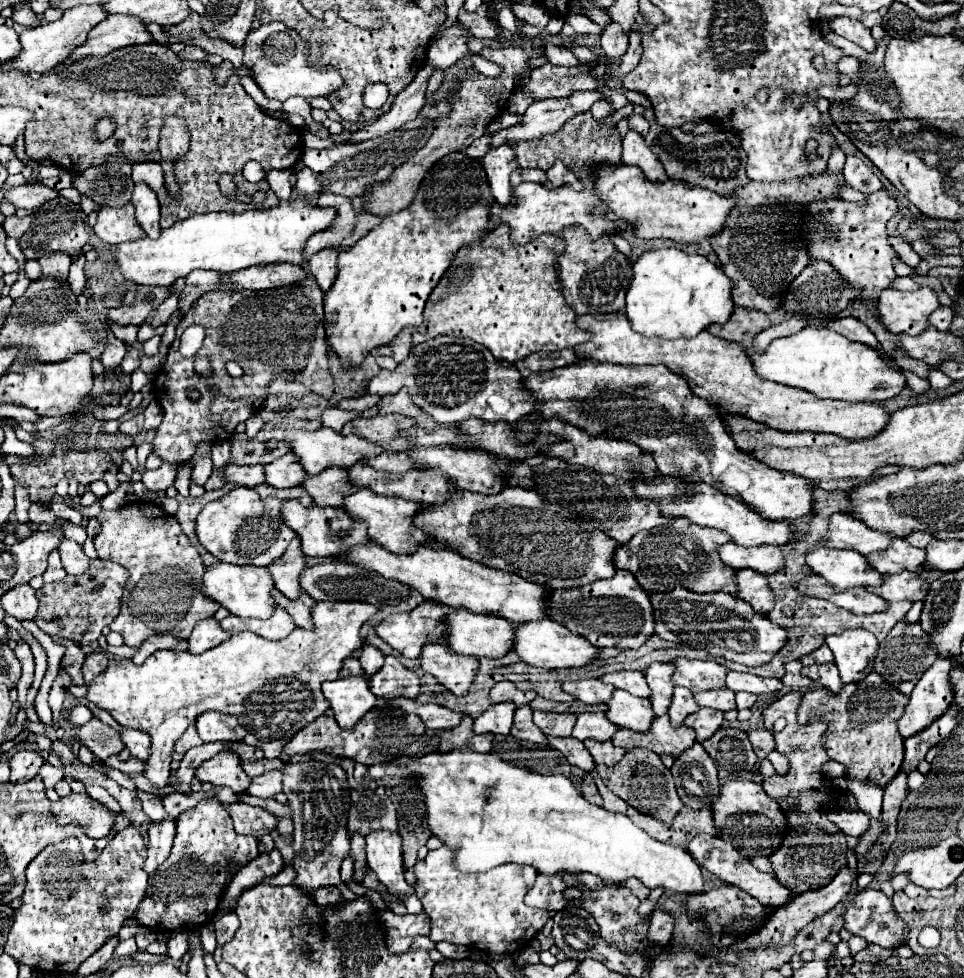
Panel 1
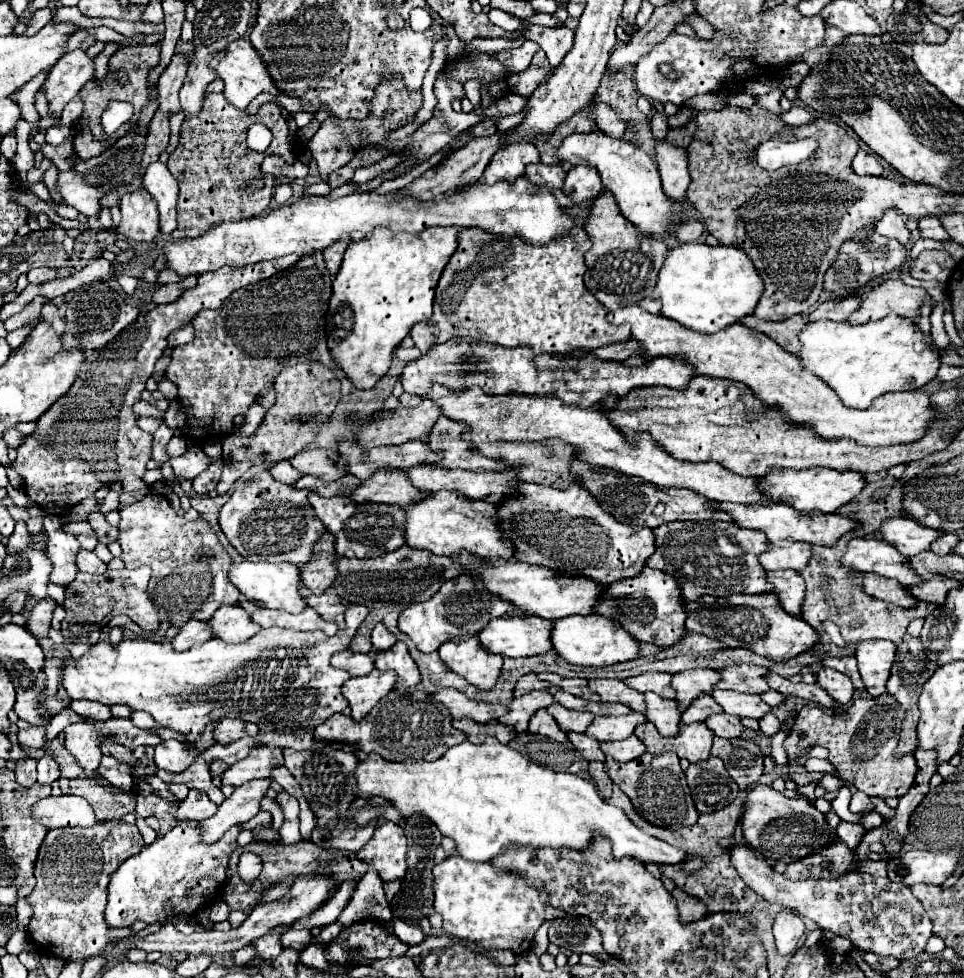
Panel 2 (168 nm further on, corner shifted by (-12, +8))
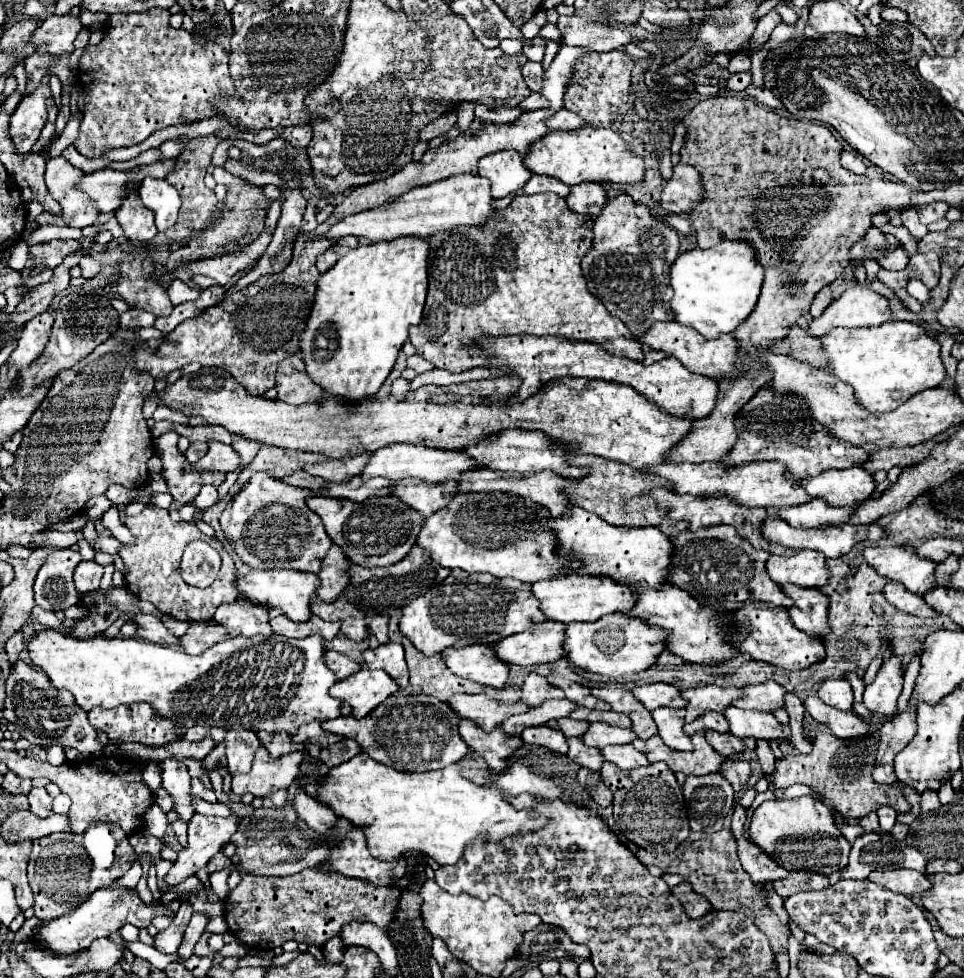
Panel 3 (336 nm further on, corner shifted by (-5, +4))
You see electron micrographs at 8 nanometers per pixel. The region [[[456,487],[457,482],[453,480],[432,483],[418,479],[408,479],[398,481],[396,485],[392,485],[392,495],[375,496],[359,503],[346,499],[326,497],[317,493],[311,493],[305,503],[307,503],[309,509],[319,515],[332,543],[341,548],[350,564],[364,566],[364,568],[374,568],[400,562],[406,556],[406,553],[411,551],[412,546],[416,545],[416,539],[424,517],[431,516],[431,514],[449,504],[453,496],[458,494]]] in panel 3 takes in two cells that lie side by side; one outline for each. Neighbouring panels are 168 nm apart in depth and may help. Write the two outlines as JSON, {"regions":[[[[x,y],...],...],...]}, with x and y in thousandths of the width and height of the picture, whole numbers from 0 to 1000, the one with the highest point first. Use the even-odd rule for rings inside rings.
{"regions":[[[[423,490],[407,496],[406,502],[418,515],[444,529],[466,515],[470,507],[475,505],[473,498],[474,493],[470,491],[448,494]]],[[[323,504],[316,511],[321,520],[331,527],[337,543],[343,550],[344,555],[354,560],[356,566],[363,577],[378,579],[378,581],[388,581],[404,579],[415,575],[421,565],[426,563],[428,557],[432,557],[432,551],[440,528],[432,524],[429,519],[424,519],[413,511],[411,507],[389,507],[377,511],[377,513],[365,513],[359,510],[350,510]]]]}

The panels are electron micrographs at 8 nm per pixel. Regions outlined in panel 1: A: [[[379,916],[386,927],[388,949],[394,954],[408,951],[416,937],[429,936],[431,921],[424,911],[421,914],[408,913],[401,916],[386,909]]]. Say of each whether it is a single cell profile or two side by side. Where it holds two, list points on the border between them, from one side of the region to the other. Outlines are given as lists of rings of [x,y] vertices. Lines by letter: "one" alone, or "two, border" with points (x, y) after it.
A: one

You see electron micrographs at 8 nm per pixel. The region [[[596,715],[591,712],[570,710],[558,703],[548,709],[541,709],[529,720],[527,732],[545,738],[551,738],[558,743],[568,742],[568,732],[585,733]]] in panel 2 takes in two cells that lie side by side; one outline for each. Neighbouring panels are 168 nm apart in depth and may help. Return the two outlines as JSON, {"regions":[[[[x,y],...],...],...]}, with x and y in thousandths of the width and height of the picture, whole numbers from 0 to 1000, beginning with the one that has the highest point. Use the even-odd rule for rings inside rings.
{"regions":[[[[579,719],[573,720],[573,722],[567,725],[567,728],[574,732],[574,735],[577,736],[581,744],[588,749],[607,749],[610,741],[614,740],[616,734],[618,734],[618,731],[613,730],[613,728],[591,726]]],[[[561,725],[549,736],[548,747],[551,751],[557,751],[565,755],[572,755],[579,760],[589,759],[588,748],[581,744],[574,732],[567,728],[567,725]]]]}

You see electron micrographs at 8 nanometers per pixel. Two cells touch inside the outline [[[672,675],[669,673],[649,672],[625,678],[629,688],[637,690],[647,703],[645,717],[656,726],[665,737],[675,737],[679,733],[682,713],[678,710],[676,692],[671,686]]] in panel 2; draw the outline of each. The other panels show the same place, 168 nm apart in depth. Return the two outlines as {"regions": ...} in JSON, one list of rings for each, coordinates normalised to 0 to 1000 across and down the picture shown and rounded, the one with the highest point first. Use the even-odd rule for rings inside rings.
{"regions":[[[[673,687],[648,693],[646,696],[652,703],[661,706],[666,711],[669,708],[676,708],[684,710],[687,714],[700,715],[702,710],[697,704],[696,695],[697,690],[694,688]]],[[[669,708],[668,714],[671,719],[669,731],[671,737],[676,738],[687,753],[702,753],[707,735],[702,716],[687,714],[684,710],[676,708]]]]}

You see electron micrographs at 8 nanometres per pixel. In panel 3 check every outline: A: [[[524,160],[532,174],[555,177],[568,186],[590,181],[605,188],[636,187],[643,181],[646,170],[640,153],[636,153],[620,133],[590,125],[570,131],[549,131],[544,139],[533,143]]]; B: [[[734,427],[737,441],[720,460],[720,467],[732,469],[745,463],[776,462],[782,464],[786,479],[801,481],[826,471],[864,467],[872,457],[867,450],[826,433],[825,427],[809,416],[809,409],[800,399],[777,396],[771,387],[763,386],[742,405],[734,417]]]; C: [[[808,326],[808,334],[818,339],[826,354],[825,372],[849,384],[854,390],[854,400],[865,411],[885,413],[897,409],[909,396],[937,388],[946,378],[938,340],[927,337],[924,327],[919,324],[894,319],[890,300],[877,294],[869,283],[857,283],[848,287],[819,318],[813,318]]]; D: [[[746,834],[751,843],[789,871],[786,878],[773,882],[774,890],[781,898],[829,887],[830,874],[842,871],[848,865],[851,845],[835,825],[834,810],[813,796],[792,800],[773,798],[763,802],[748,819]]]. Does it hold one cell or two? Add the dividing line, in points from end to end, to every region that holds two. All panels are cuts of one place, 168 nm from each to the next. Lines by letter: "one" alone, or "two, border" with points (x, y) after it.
A: one
B: one
C: two, border (894, 319), (874, 326), (857, 328), (837, 326), (817, 338)
D: two, border (789, 871), (815, 871), (823, 873), (828, 877)

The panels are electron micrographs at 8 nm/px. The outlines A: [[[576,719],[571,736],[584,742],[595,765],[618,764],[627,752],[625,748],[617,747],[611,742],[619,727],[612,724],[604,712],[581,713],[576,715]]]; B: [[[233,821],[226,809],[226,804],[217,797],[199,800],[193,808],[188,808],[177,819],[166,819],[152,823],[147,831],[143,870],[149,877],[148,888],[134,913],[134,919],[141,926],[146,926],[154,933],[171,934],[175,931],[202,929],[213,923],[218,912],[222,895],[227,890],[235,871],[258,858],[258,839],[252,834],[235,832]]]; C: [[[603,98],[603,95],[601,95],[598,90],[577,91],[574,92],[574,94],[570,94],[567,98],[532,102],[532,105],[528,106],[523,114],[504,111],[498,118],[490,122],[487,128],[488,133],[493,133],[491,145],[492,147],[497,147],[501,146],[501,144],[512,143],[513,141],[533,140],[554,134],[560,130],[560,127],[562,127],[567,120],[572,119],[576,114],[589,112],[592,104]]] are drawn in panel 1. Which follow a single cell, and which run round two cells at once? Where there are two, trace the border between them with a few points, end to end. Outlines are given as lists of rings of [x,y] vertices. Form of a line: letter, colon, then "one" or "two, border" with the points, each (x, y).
A: two, border (610, 740), (600, 741), (598, 739), (586, 738), (583, 741)
B: two, border (175, 819), (174, 836), (170, 851), (167, 857), (148, 876)
C: two, border (523, 114), (522, 118), (514, 125), (493, 133)

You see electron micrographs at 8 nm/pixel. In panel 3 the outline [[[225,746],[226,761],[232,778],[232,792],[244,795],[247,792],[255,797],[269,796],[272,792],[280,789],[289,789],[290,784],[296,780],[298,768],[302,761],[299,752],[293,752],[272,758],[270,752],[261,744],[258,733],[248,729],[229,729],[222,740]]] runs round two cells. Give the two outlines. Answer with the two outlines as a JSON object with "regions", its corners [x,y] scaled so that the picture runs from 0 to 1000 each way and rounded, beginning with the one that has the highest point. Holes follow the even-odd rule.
{"regions":[[[[238,745],[230,760],[233,763],[238,790],[258,789],[265,769],[271,762],[268,749],[257,745]]],[[[272,761],[265,769],[261,783],[256,790],[244,790],[241,796],[241,810],[253,813],[256,810],[265,815],[279,814],[290,807],[300,807],[307,798],[313,778],[310,769],[282,775]]]]}

